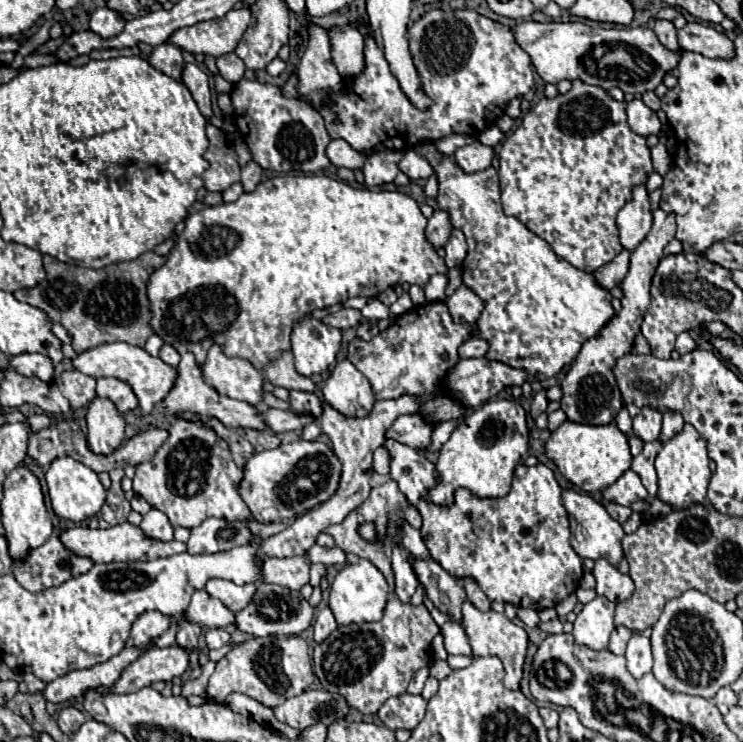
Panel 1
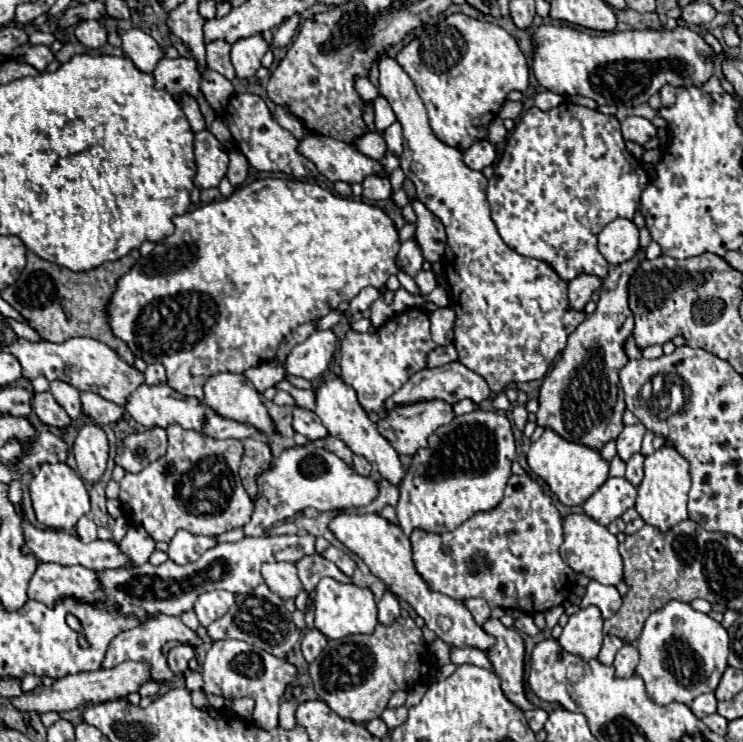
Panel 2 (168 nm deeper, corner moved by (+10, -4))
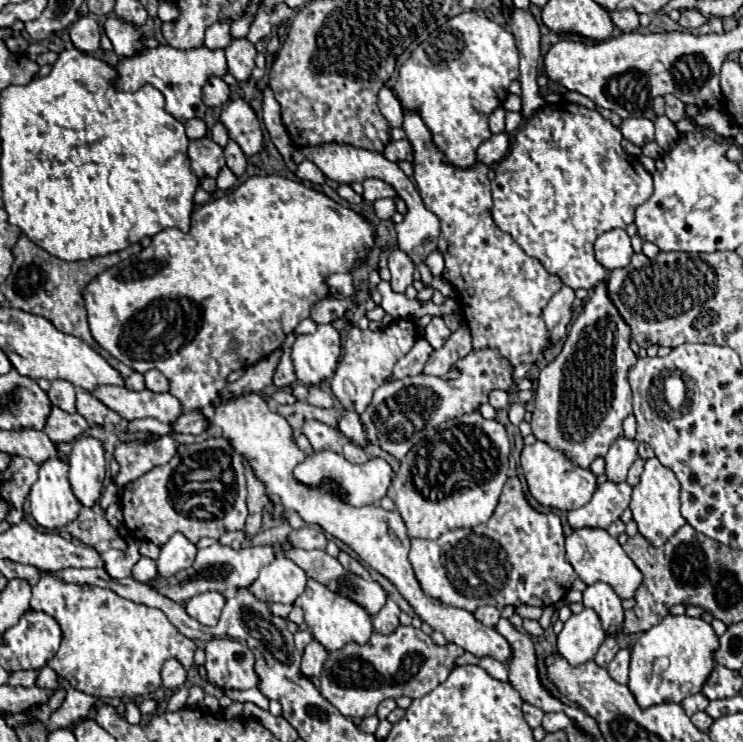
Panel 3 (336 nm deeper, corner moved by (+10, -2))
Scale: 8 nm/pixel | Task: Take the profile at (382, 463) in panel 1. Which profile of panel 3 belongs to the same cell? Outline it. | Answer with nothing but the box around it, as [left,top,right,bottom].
[342,441,368,463]

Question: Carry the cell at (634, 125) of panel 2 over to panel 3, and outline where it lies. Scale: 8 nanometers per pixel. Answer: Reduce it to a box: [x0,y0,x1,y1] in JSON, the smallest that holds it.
[620,119,654,147]

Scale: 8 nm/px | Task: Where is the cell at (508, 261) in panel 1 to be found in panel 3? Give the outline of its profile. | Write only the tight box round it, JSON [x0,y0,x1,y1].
[404,111,562,367]

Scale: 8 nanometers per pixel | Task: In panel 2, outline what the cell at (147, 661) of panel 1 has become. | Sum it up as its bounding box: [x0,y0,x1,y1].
[12,661,152,713]

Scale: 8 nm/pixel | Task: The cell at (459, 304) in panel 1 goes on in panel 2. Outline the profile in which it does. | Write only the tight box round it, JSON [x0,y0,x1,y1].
[430,305,456,345]

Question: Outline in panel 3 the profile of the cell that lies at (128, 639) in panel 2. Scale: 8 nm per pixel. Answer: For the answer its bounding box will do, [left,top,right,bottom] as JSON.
[30,573,197,699]

